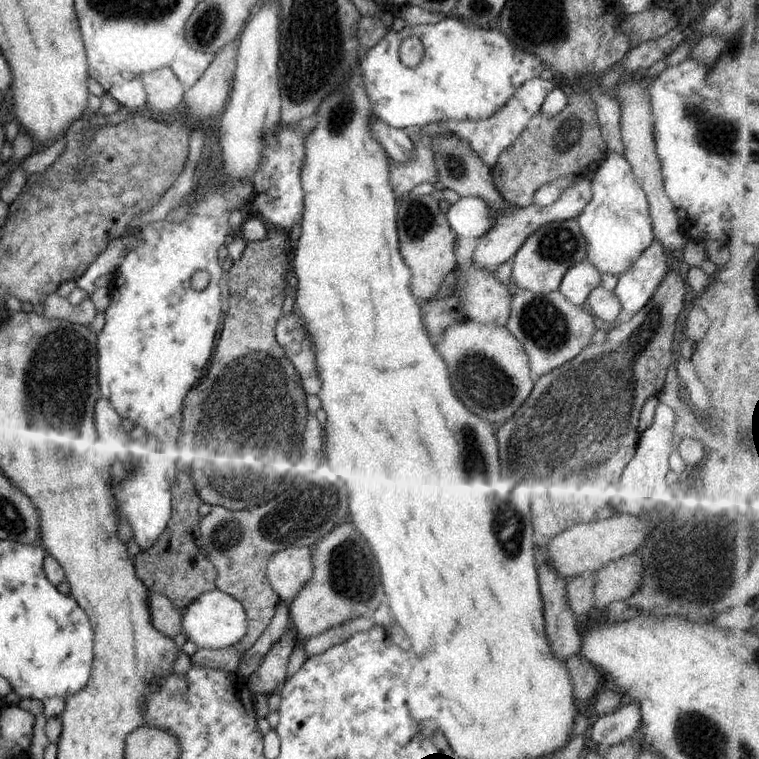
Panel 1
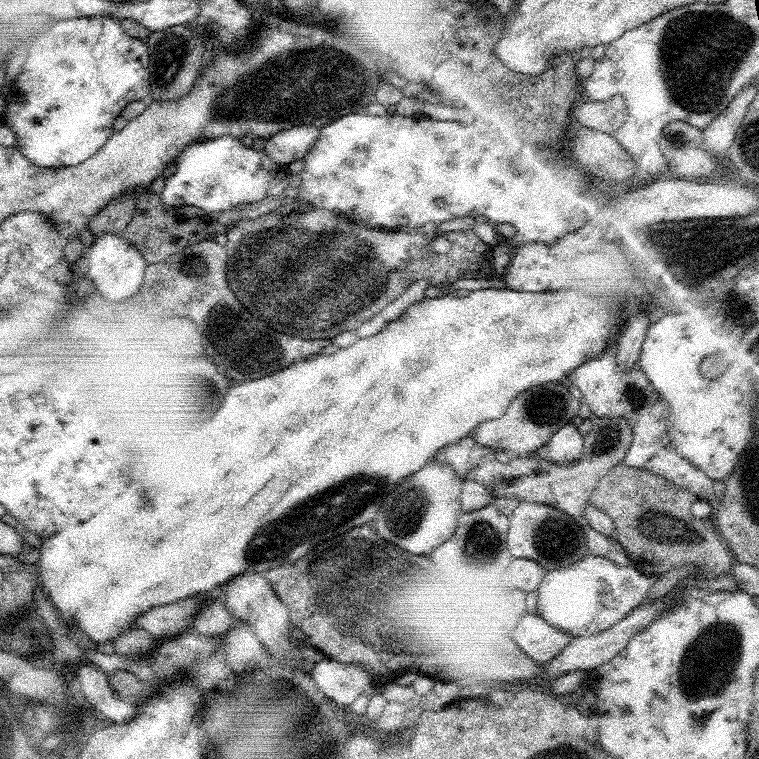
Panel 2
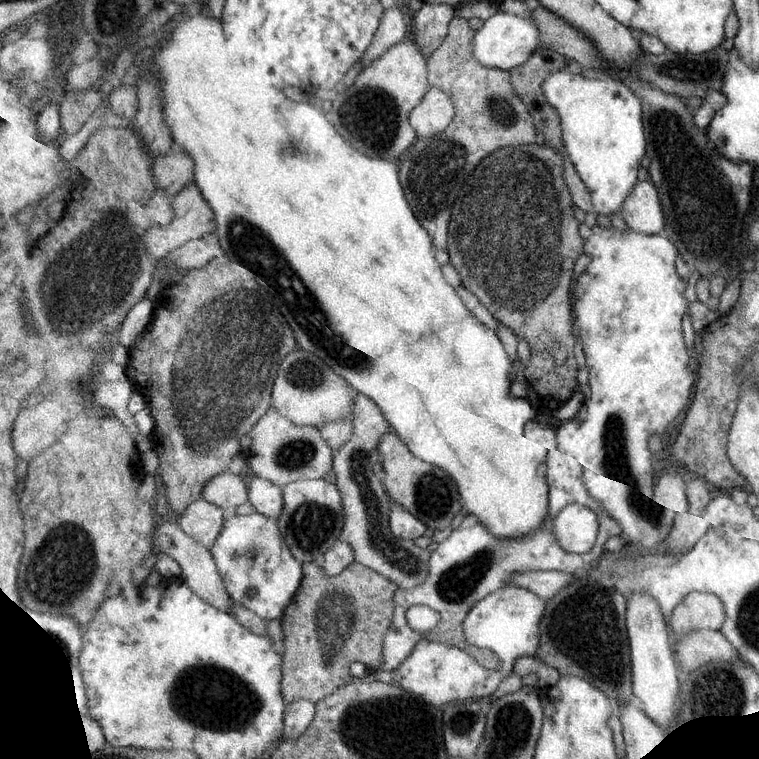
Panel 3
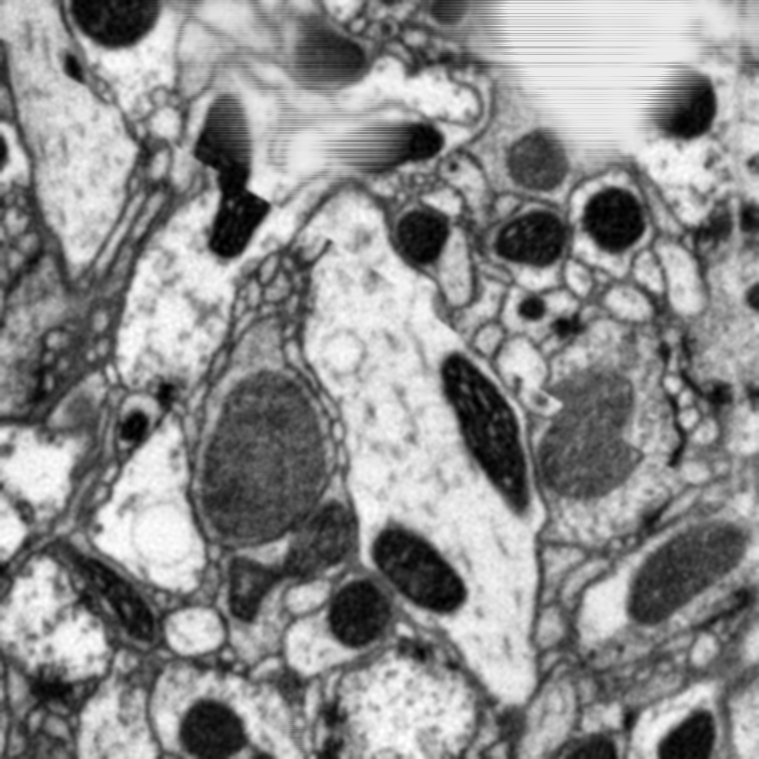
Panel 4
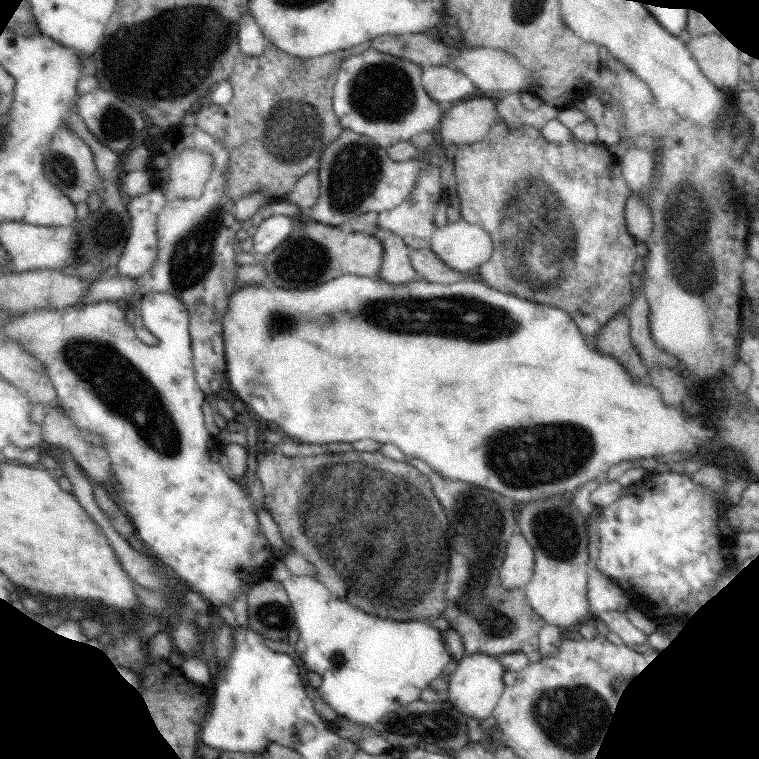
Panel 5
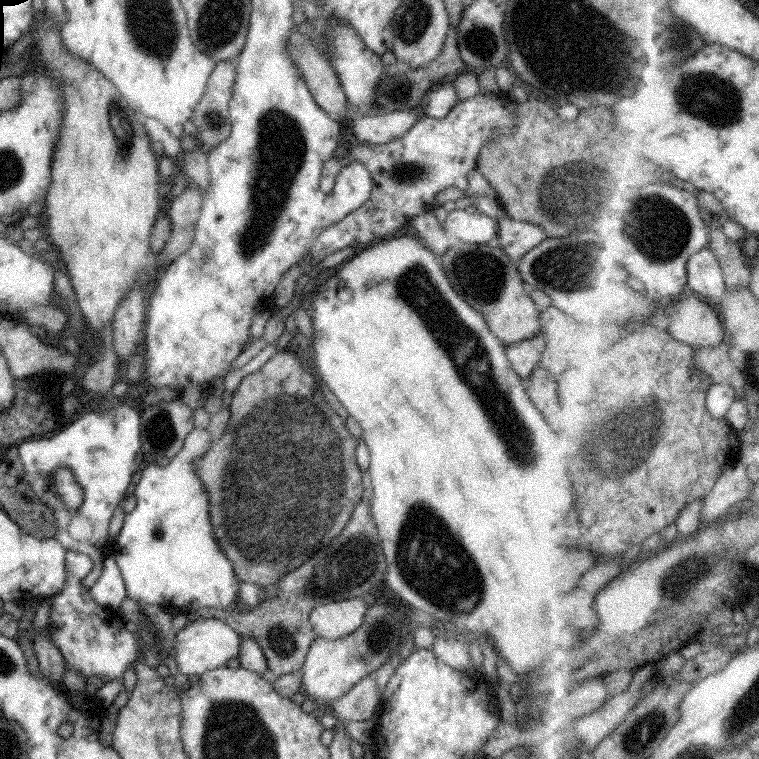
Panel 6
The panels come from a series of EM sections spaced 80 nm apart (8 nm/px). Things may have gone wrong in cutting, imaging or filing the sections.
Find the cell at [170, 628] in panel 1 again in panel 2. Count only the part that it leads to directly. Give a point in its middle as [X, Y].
[112, 218]

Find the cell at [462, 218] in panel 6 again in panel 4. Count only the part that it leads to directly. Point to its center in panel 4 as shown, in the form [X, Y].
[444, 201]

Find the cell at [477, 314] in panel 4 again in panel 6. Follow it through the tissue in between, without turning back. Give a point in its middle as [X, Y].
[523, 356]

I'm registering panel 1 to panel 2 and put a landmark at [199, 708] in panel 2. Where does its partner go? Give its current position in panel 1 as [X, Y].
[653, 633]

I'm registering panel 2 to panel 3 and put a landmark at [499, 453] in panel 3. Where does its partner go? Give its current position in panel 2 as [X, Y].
[506, 338]

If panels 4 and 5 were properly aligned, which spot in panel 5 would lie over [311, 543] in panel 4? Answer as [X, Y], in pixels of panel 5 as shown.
[469, 531]

